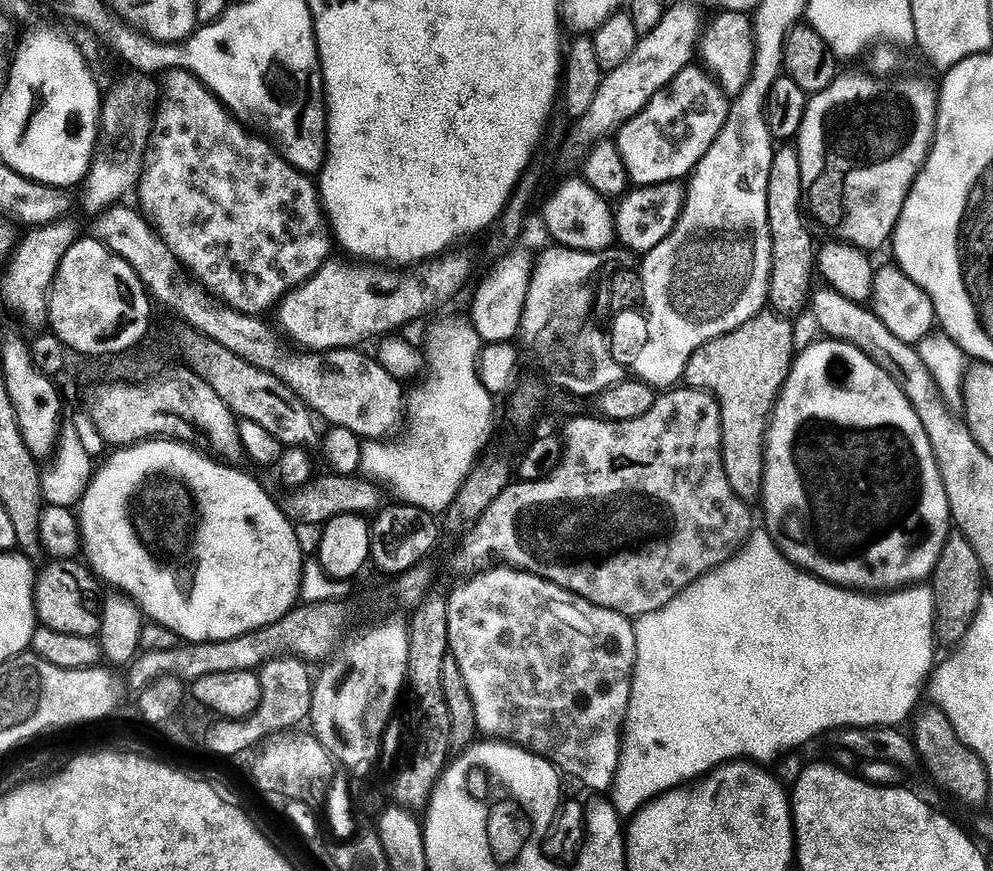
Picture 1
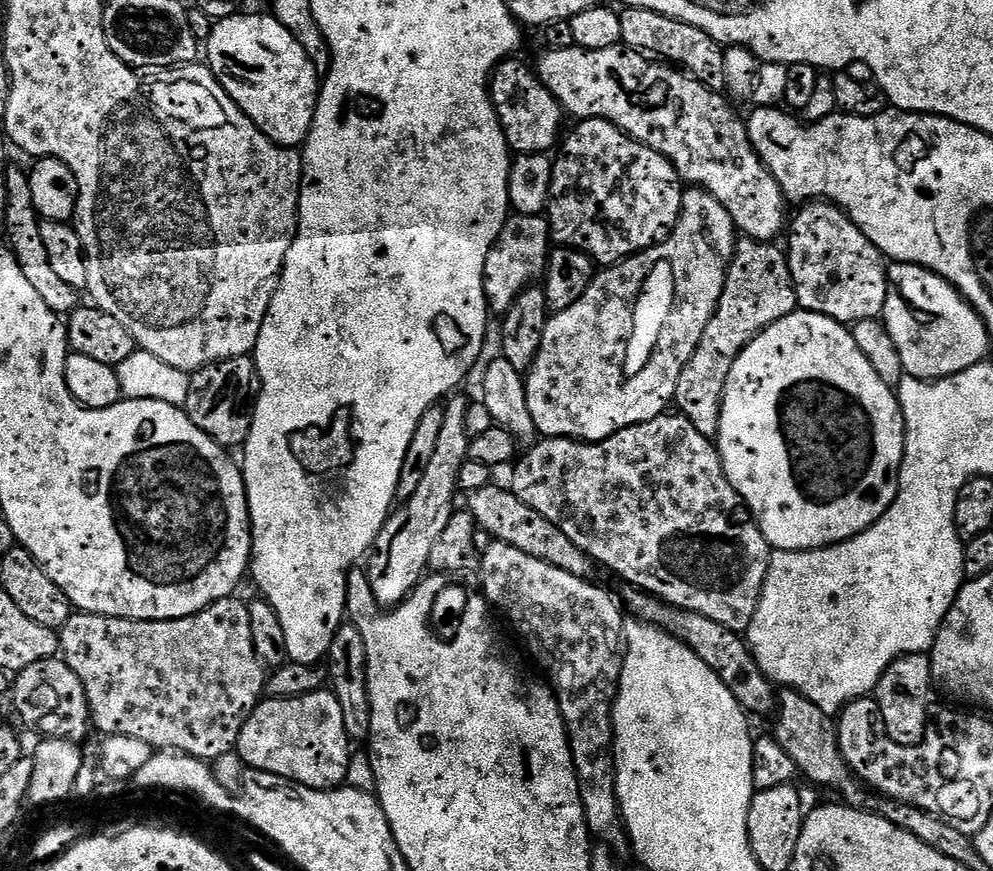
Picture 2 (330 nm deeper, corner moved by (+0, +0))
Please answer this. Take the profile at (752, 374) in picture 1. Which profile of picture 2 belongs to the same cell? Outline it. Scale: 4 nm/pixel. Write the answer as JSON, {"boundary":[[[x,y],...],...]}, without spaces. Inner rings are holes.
{"boundary":[[[737,239],[722,298],[702,334],[696,352],[678,378],[675,407],[680,407],[677,409],[703,436],[712,438],[719,433],[724,387],[741,350],[759,332],[797,311],[796,287],[788,269],[788,257],[781,249],[779,252],[772,247],[776,246],[763,240]]]}

